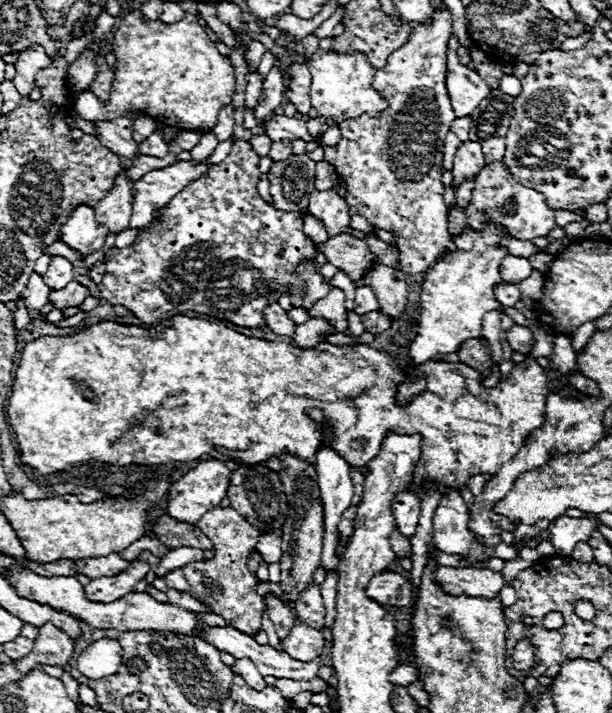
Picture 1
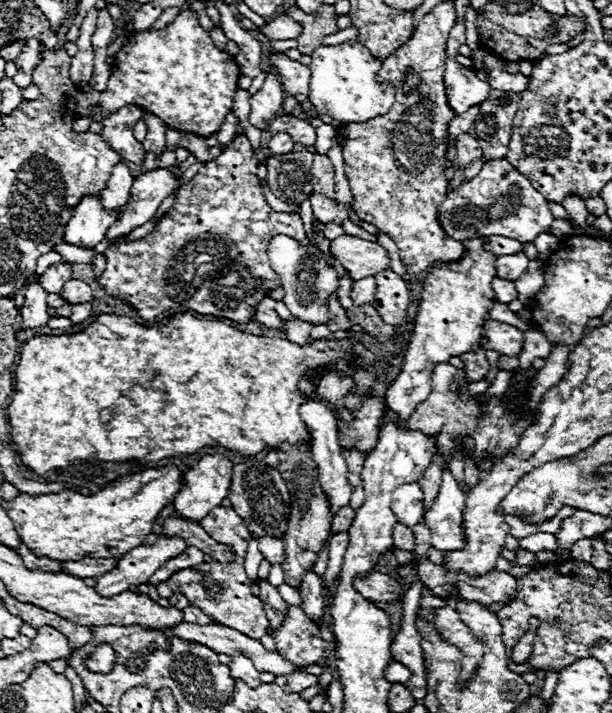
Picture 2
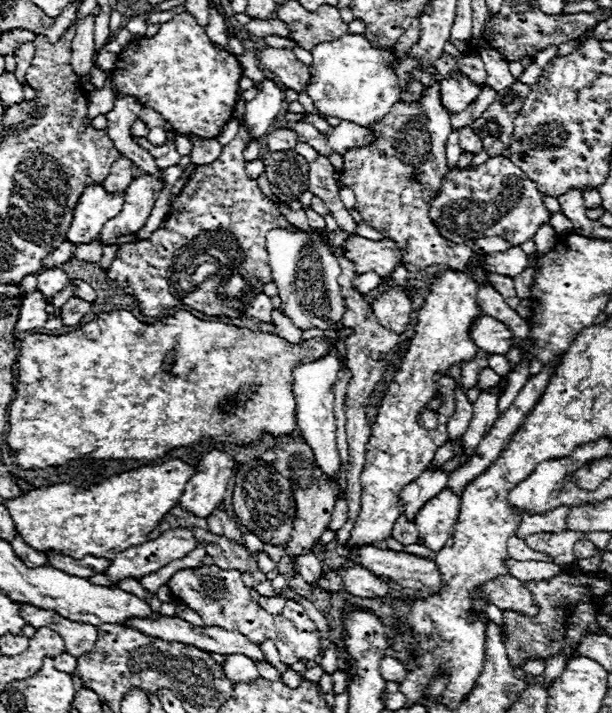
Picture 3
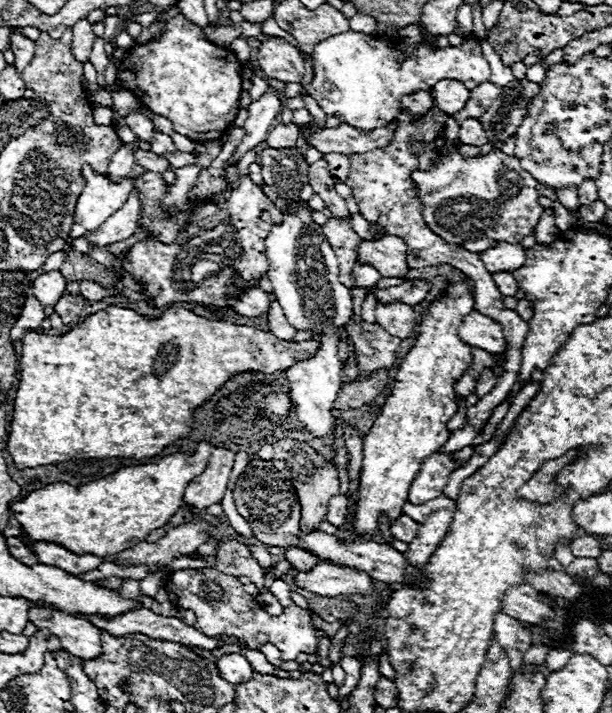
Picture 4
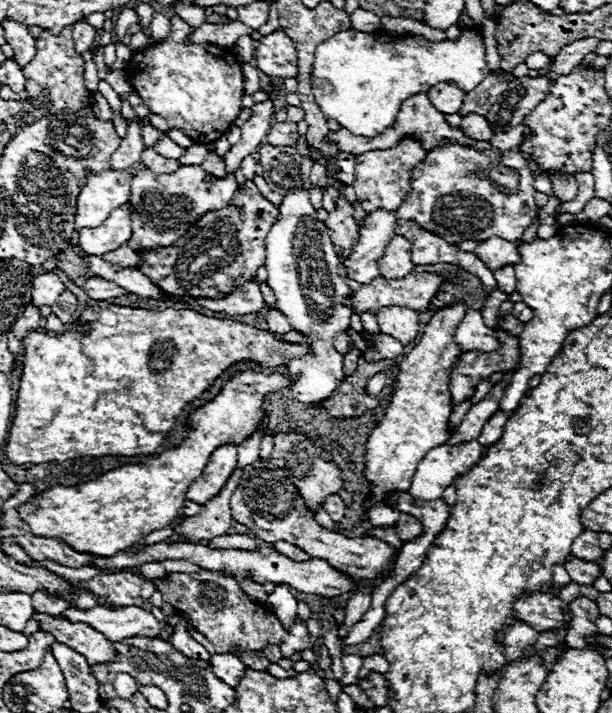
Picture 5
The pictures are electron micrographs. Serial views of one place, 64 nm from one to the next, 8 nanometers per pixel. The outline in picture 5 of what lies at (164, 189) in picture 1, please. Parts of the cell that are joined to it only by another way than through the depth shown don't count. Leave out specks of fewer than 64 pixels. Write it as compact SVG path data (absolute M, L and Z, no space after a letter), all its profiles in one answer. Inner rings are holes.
M132 204L120 206L113 210L106 222L98 228L84 228L78 236L78 246L86 254L102 256L106 252L112 252L130 240L132 236Z

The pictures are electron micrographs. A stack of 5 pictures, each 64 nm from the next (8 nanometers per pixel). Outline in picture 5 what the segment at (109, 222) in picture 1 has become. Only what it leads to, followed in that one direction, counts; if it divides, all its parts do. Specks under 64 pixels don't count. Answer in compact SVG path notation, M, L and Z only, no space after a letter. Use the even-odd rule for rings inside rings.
M136 122L128 124L128 136L120 142L118 150L112 154L112 162L110 168L112 170L128 170L130 166L134 166L136 162L140 162L140 154L144 150L144 142L142 142L142 134Z

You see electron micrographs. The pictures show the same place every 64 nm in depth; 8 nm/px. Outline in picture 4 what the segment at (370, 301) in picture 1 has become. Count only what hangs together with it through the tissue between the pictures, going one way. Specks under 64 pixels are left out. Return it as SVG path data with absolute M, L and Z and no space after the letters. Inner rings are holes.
M356 262L354 268L352 268L352 278L354 278L354 282L356 282L358 288L372 288L372 286L378 284L378 280L380 280L382 276L378 274L376 268L372 268L372 266L362 266L360 262Z

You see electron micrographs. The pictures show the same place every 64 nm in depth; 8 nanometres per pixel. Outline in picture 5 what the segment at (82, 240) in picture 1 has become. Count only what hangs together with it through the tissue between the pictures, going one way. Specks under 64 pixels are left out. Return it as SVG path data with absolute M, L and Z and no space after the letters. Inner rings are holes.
M104 170L100 174L90 174L82 194L76 204L76 226L74 230L100 226L112 210L130 200L132 174Z

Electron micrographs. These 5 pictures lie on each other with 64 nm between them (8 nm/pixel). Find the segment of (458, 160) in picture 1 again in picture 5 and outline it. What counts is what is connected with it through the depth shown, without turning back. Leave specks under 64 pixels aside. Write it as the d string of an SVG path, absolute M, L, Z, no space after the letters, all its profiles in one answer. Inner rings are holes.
M468 114L468 116L464 116L462 124L460 124L460 130L468 138L474 138L478 142L492 138L492 130L488 126L488 120L486 120L486 116L480 116L480 114Z

